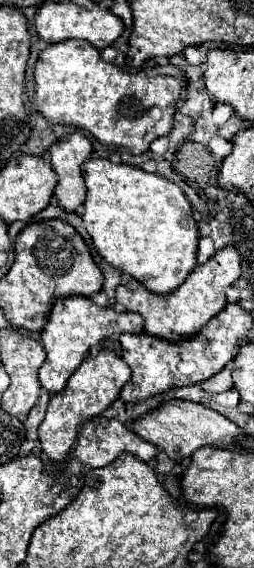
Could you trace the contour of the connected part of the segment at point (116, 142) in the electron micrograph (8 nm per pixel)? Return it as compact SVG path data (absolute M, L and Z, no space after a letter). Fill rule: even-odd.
M64 40L64 42L48 44L40 52L34 78L36 78L34 102L46 120L50 120L54 124L78 126L78 128L90 132L92 136L96 136L104 148L124 148L132 154L146 152L156 138L160 138L172 130L172 118L176 114L176 104L186 98L186 86L188 86L188 80L186 80L182 68L178 68L178 66L168 64L168 66L146 68L146 70L140 70L138 74L130 74L130 72L118 68L116 64L104 62L100 56L100 50L86 40ZM154 106L162 110L162 118L158 122L154 122L148 116L150 108L154 108Z

